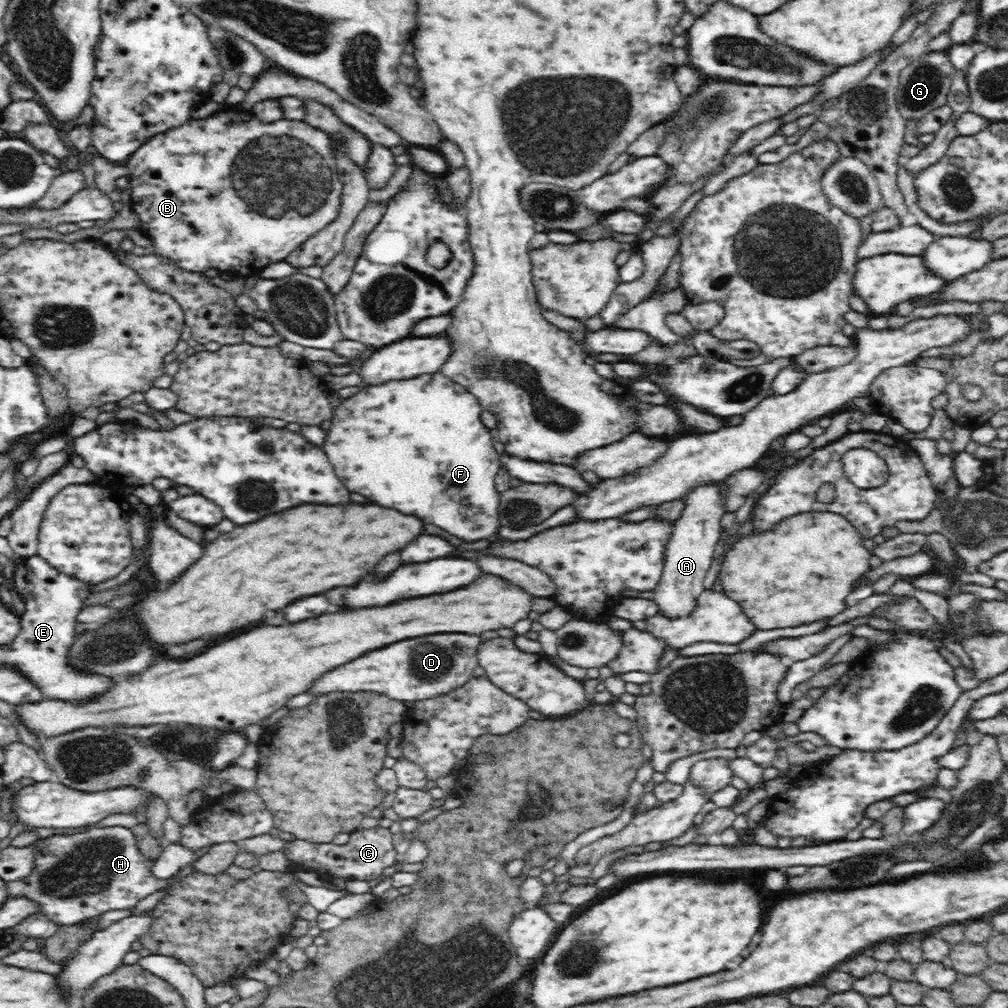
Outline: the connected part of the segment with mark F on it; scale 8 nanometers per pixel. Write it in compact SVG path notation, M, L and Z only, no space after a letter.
M438 372L380 386L361 386L358 393L343 400L334 408L332 426L322 449L350 492L358 492L384 508L420 516L424 522L438 522L438 528L464 542L486 540L490 546L504 544L499 535L501 493L494 484L500 469L499 456L492 446L490 430L480 422L482 406L476 396Z

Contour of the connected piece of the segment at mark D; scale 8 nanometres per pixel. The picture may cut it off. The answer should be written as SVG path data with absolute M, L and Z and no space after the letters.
M454 632L440 634L438 638L388 644L388 648L368 652L360 656L360 660L352 660L352 664L328 672L320 684L308 686L308 692L314 696L324 696L328 692L376 692L403 703L435 698L466 684L473 677L472 670L479 666L479 658L476 658L478 636L458 636L460 634Z

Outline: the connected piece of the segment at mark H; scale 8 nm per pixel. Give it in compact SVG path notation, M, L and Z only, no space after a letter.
M88 826L83 831L71 834L56 833L45 838L37 838L34 847L34 868L28 876L20 880L6 882L13 898L28 898L40 905L38 912L46 915L58 925L78 925L97 917L108 910L132 910L140 900L174 884L178 872L170 878L156 878L152 867L157 858L146 858L137 845L135 834L124 826Z

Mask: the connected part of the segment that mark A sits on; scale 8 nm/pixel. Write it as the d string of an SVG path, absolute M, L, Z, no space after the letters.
M705 483L704 485L696 486L692 488L686 495L682 496L682 503L684 503L684 508L682 508L681 516L676 519L675 528L673 529L673 534L671 535L671 539L667 544L667 548L664 552L664 568L662 568L662 576L660 576L659 584L654 588L654 597L653 599L656 601L659 612L663 616L668 616L668 619L680 619L684 616L689 616L692 613L692 610L696 608L696 598L700 597L705 592L705 586L703 585L704 580L707 578L707 572L710 568L710 563L712 563L712 554L714 554L714 546L717 545L718 538L721 538L721 526L720 521L721 518L727 513L725 509L725 498L720 493L721 484L709 484Z

